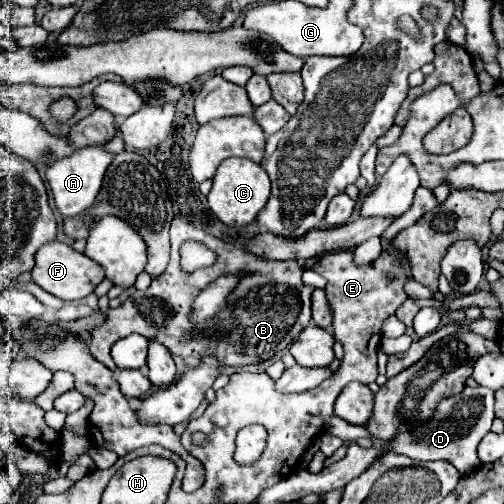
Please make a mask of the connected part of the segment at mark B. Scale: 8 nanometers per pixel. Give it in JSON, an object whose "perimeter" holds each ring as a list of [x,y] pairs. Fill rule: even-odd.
{"perimeter":[[[176,216],[170,224],[170,240],[174,240],[174,250],[164,274],[152,280],[150,288],[142,292],[134,292],[126,302],[118,308],[110,308],[106,320],[92,330],[90,352],[96,360],[100,360],[110,370],[116,370],[116,364],[110,356],[110,348],[114,342],[122,340],[128,334],[144,334],[148,340],[156,340],[172,356],[180,358],[202,358],[214,356],[224,366],[248,366],[260,364],[274,358],[280,350],[288,348],[294,342],[294,328],[306,328],[310,322],[310,296],[314,292],[312,286],[302,282],[304,266],[298,260],[266,260],[248,252],[242,246],[234,246],[222,242],[204,230],[194,228],[188,220]],[[178,238],[198,238],[210,250],[218,254],[218,260],[212,268],[196,270],[186,274],[178,268]],[[220,276],[240,276],[236,286],[236,302],[228,302],[224,310],[220,310],[210,326],[210,332],[194,332],[194,324],[190,322],[192,304],[196,296],[216,278]],[[144,302],[150,302],[144,306]],[[154,314],[154,318],[146,318]]]}

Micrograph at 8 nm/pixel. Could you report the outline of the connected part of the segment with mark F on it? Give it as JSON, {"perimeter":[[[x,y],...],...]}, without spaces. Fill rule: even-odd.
{"perimeter":[[[52,240],[36,252],[36,266],[32,268],[32,280],[46,292],[58,296],[60,300],[80,300],[94,292],[94,288],[104,280],[104,268],[90,260],[86,254],[72,250],[68,244]]]}

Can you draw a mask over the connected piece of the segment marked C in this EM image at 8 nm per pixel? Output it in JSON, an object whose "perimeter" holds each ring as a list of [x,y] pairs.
{"perimeter":[[[228,158],[218,166],[214,186],[208,194],[210,210],[228,226],[246,226],[256,220],[258,212],[266,206],[270,196],[270,178],[264,168],[246,158]]]}

